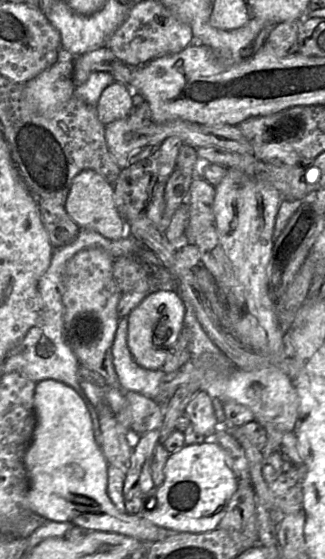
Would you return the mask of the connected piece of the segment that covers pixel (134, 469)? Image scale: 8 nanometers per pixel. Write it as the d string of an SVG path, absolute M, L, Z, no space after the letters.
M160 428L147 431L133 449L131 466L125 473L123 486L124 511L130 515L138 514L155 488L151 475L151 461L156 444L159 443Z

